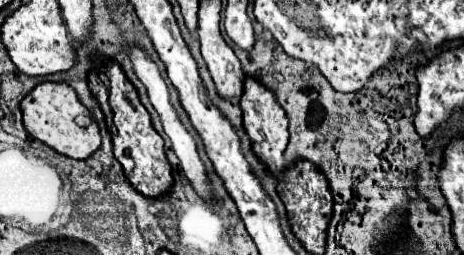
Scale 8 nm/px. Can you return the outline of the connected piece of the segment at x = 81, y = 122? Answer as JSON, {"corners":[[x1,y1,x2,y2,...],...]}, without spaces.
{"corners":[[41,83,23,101,23,123,25,129,57,153,73,159,89,159,101,147,101,133,97,119,79,101,77,93,65,83]]}

